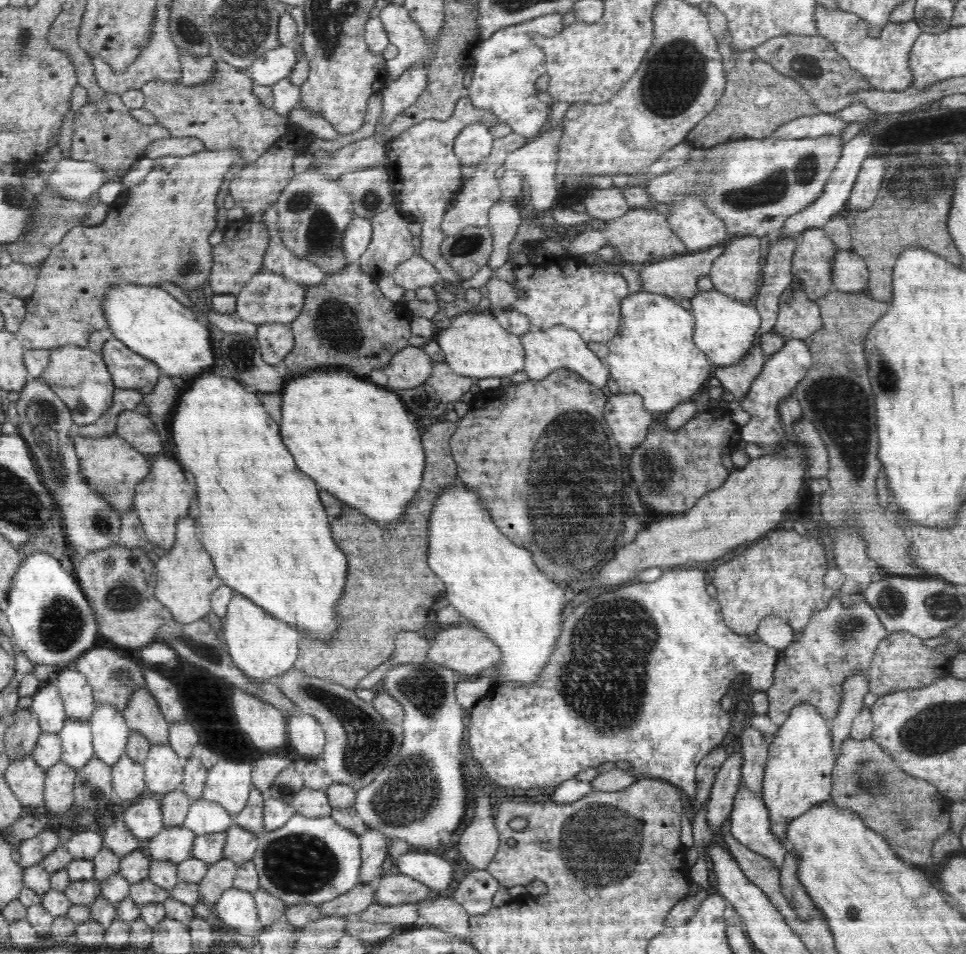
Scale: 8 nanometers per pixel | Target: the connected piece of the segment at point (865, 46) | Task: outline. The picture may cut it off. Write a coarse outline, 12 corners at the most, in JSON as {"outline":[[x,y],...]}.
{"outline":[[817,4],[818,33],[874,89],[901,91],[922,33],[888,22],[872,37],[852,12]]}

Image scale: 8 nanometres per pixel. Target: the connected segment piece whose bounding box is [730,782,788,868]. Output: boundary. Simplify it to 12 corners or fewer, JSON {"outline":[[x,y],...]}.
{"outline":[[740,782],[730,832],[782,868],[788,847],[770,832],[764,799]]}

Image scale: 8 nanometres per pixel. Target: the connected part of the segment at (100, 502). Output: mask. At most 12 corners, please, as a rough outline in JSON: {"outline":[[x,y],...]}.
{"outline":[[36,378],[15,398],[80,552],[118,545],[122,515],[80,474],[72,411]]}

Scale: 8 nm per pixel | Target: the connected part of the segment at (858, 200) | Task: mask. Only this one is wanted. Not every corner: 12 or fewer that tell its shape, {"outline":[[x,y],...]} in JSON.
{"outline":[[886,156],[866,157],[848,199],[849,211],[872,208]]}

